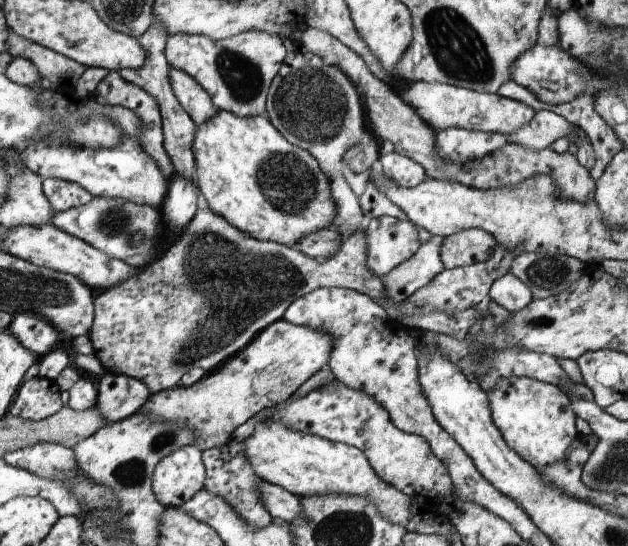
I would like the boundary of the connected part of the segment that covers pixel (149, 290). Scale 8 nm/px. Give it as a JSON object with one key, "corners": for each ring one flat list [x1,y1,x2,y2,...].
{"corners":[[209,207,197,208,189,223,159,257,118,286,95,293,95,315,88,331,92,353,99,359,104,373,136,379,154,394,179,385,183,375,193,368,201,368,210,373,221,361,249,343,264,327,275,320,281,320,286,307,295,298,317,288,345,288,361,292,368,295,374,303,379,300,382,303,379,307,386,311,387,317,391,317,391,322,395,317,406,327,441,333,456,340,465,337,468,327,485,315,485,307,481,305,454,314,428,312,399,316,397,308,400,303,386,303,380,297,381,280,373,277,365,265,365,240,361,228,341,243,335,255,317,261,303,255,297,247,252,238,248,233,233,227]]}

